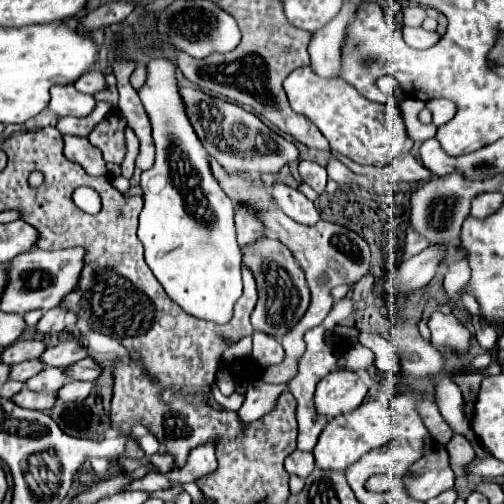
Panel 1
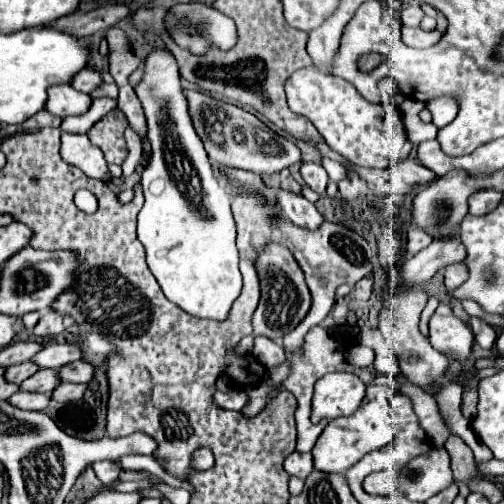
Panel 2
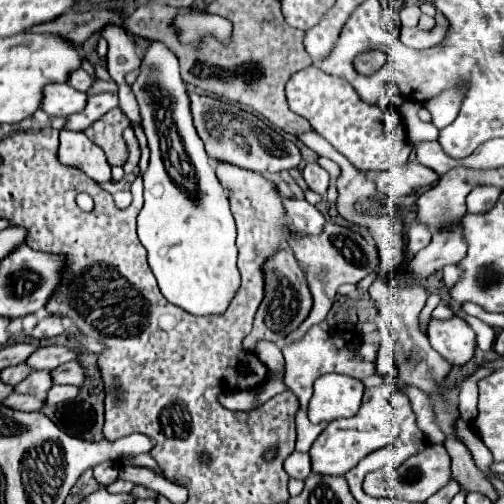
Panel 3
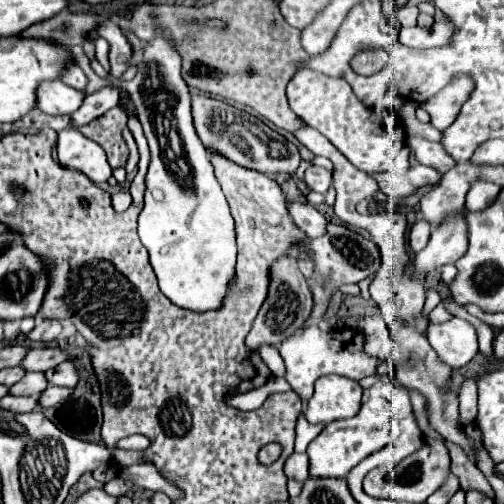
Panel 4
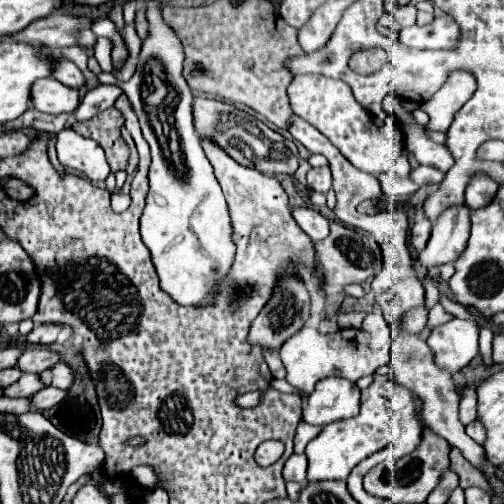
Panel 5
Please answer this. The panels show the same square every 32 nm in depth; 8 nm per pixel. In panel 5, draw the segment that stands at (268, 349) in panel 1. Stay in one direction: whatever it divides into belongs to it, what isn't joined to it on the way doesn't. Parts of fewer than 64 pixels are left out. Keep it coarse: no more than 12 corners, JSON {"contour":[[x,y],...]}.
{"contour":[[264,350],[274,378],[284,378],[284,364],[276,354]]}

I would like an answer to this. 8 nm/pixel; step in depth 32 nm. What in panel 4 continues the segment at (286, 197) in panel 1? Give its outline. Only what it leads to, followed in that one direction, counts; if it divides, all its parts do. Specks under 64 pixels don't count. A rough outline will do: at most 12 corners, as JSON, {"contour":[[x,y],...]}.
{"contour":[[290,204],[294,224],[310,238],[326,234],[328,220],[310,204]]}

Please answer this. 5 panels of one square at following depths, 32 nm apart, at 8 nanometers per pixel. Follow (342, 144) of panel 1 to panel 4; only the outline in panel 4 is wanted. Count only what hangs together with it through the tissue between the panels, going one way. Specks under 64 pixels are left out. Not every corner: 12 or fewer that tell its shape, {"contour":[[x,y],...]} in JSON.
{"contour":[[294,74],[292,112],[356,168],[390,170],[406,134],[350,84]]}

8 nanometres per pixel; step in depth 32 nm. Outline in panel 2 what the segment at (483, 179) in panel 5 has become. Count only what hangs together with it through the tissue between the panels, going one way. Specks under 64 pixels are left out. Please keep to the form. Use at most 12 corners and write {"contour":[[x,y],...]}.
{"contour":[[476,190],[468,198],[470,214],[484,216],[496,208],[502,192]]}

